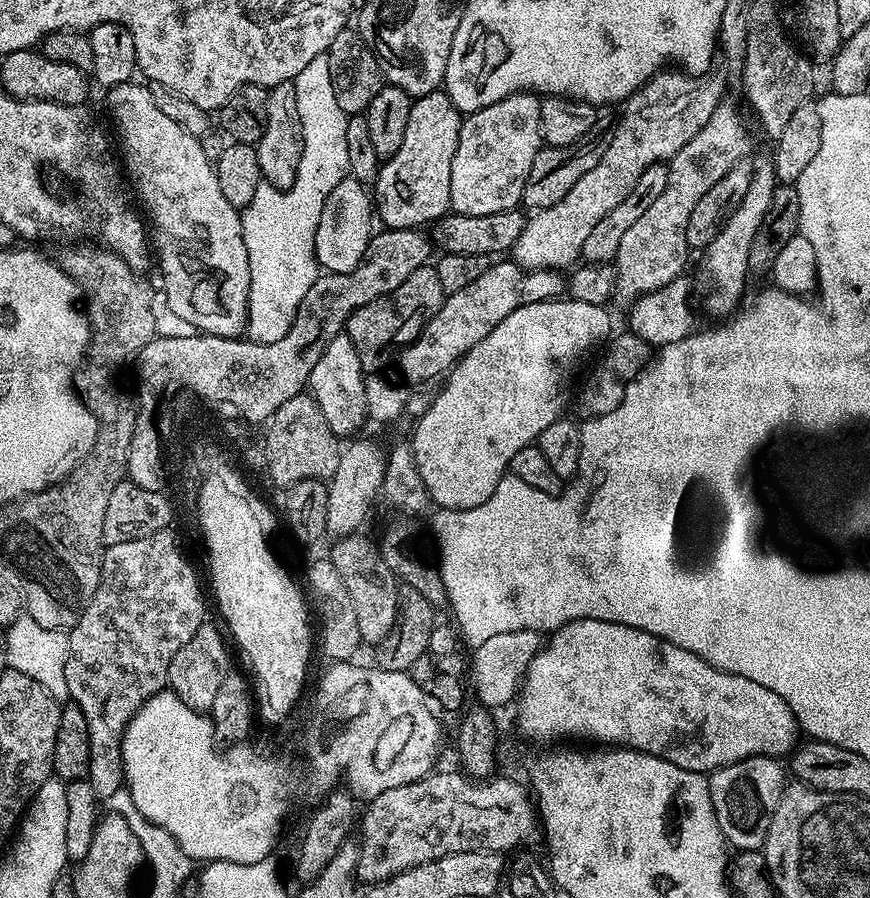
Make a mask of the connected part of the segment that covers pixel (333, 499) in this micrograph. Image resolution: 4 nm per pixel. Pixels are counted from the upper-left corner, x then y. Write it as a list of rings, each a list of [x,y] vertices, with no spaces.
[[[356,438],[352,444],[343,449],[338,458],[338,470],[327,481],[328,497],[326,498],[326,533],[329,537],[339,538],[357,531],[356,528],[368,516],[368,507],[372,499],[384,487],[384,470],[386,467],[386,452],[372,440]]]

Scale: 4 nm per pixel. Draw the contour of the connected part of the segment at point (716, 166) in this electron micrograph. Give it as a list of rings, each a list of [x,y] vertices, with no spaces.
[[[722,102],[716,107],[714,114],[710,114],[710,122],[706,122],[706,126],[702,126],[702,130],[698,130],[698,134],[694,134],[694,138],[690,138],[690,142],[686,142],[686,146],[682,146],[682,150],[678,150],[678,154],[672,157],[668,164],[666,190],[662,190],[661,196],[650,205],[650,210],[646,210],[646,214],[642,214],[642,218],[638,218],[638,222],[634,222],[634,226],[630,226],[630,230],[626,230],[626,235],[622,237],[614,261],[617,297],[621,296],[627,302],[633,302],[640,296],[650,294],[654,290],[662,290],[662,286],[681,279],[683,272],[680,271],[690,255],[686,242],[686,222],[694,210],[694,205],[698,198],[702,198],[702,194],[706,194],[706,190],[710,190],[710,186],[714,186],[714,182],[718,182],[718,178],[722,178],[722,174],[726,174],[726,170],[730,170],[730,166],[734,166],[748,155],[748,128],[744,125],[743,118],[728,102]]]

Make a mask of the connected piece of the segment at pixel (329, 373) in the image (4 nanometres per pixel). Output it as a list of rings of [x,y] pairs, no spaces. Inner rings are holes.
[[[347,334],[333,338],[322,350],[322,354],[310,374],[307,387],[318,402],[322,414],[325,415],[330,430],[334,430],[337,438],[355,437],[359,433],[356,431],[369,419],[366,390],[364,389],[365,379],[366,373],[364,367],[358,362],[358,350],[354,350],[354,342],[350,342]]]

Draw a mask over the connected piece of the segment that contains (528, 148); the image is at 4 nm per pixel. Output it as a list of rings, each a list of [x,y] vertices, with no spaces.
[[[515,92],[494,106],[463,117],[458,150],[450,166],[451,211],[458,214],[498,214],[523,201],[526,174],[542,147],[539,95]]]

